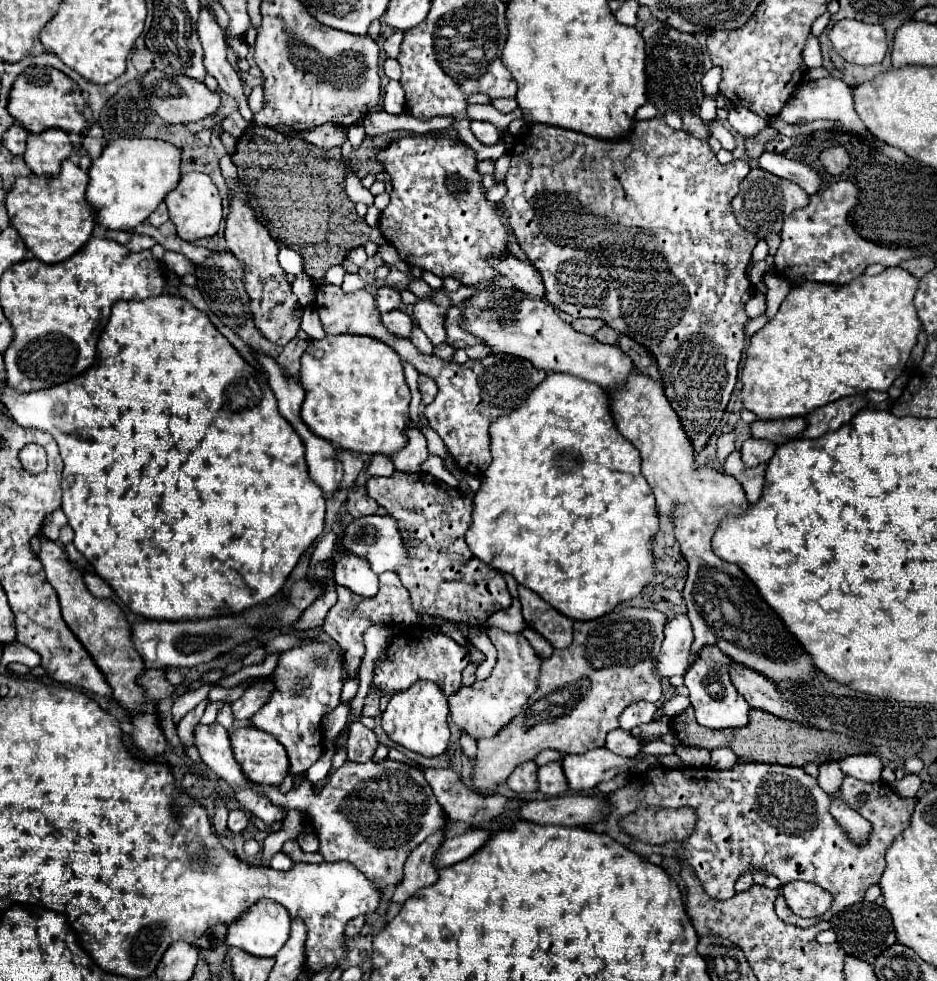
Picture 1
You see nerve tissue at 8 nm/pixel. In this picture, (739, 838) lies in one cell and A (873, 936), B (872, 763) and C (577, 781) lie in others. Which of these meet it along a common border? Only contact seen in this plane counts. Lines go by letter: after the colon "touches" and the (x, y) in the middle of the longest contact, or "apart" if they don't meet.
A: touches (846, 907)
B: touches (861, 779)
C: touches (645, 770)

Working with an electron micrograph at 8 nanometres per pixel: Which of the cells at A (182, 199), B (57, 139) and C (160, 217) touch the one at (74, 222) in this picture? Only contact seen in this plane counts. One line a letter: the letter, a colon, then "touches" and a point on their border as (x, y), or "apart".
A: apart
B: touches (52, 176)
C: apart

